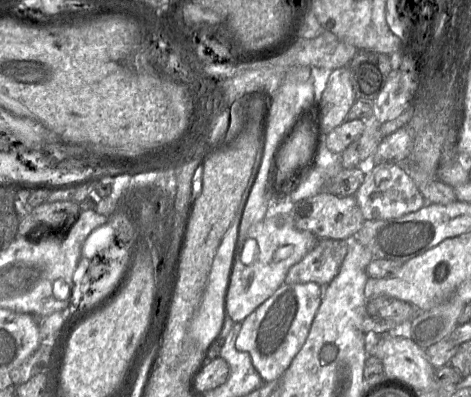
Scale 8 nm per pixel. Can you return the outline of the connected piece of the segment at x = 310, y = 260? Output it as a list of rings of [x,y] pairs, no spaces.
[[[319,239],[315,247],[289,269],[284,283],[328,285],[337,275],[347,249],[348,242],[345,240]]]

